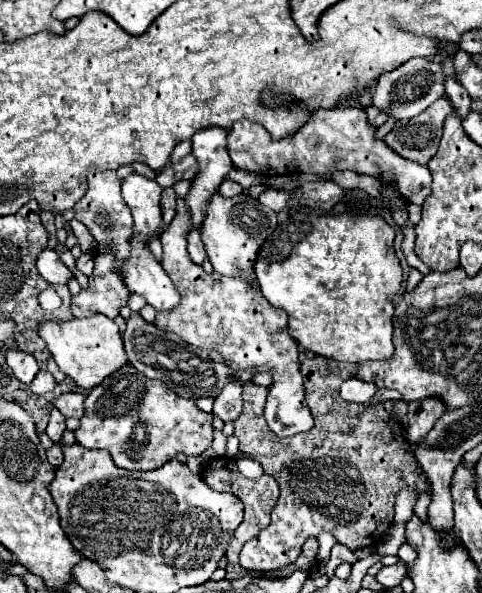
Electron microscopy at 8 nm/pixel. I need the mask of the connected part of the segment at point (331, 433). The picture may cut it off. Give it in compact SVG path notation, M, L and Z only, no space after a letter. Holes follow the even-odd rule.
M323 355L301 363L305 399L315 425L307 435L295 437L277 437L267 427L263 417L267 387L253 381L243 385L245 403L239 419L235 419L239 449L259 461L263 471L275 477L281 487L271 525L243 545L239 559L243 569L257 573L281 569L301 555L301 547L309 537L325 531L349 549L375 545L393 521L395 495L403 487L415 487L421 493L429 491L427 475L409 455L403 425L385 411L383 403L361 405L341 399L339 385L345 377L353 377L355 371L357 363L337 363ZM401 475L405 475L407 483L399 481Z

